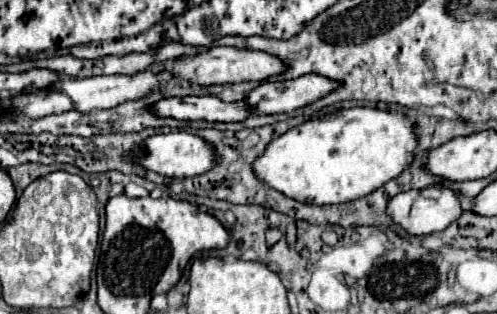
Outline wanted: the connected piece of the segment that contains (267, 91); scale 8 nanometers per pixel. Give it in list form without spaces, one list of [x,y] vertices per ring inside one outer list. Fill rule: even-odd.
[[[307,74],[285,82],[263,82],[251,90],[245,100],[259,114],[281,114],[303,108],[325,94],[337,90],[337,82],[321,78],[321,74]]]

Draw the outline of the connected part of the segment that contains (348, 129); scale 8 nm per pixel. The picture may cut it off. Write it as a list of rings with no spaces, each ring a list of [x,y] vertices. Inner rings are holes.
[[[369,106],[337,110],[323,118],[307,120],[301,126],[291,128],[283,136],[275,138],[265,154],[253,164],[255,174],[271,188],[307,204],[343,204],[357,200],[381,188],[385,182],[397,178],[409,162],[413,162],[413,150],[417,148],[417,136],[413,134],[413,124],[407,116],[379,110]]]

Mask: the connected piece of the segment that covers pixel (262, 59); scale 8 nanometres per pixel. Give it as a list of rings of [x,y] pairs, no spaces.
[[[219,46],[211,48],[207,52],[201,52],[191,58],[179,58],[171,64],[171,72],[177,80],[187,80],[191,84],[233,84],[233,82],[245,82],[245,80],[267,80],[271,76],[277,76],[285,72],[285,62],[281,58],[273,58],[273,54],[265,54],[261,50],[245,50],[245,48],[233,48],[233,46]]]

